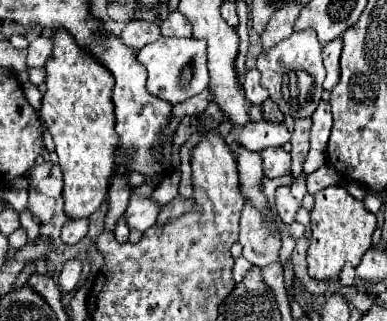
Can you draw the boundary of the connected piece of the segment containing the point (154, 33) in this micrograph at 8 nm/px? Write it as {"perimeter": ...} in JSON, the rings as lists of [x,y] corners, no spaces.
{"perimeter":[[[132,20],[124,26],[120,38],[124,40],[126,46],[130,46],[134,50],[140,50],[142,46],[160,38],[160,26],[152,24],[152,22],[146,22],[146,20]]]}

